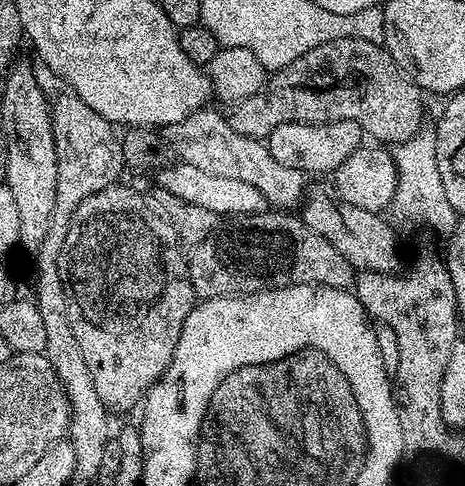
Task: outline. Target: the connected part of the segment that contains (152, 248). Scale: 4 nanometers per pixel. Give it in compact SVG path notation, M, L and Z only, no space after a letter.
M121 186L103 189L75 209L57 266L63 277L71 333L79 341L87 369L91 369L95 393L99 393L113 413L129 411L136 403L138 406L171 365L175 345L179 345L179 333L195 306L187 255L175 229L164 215L154 210L146 196L145 200L139 192Z

